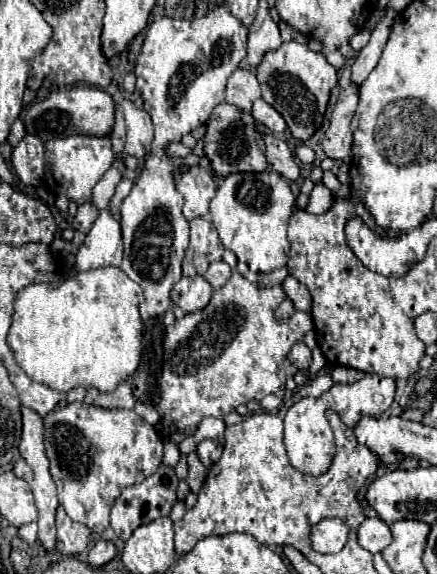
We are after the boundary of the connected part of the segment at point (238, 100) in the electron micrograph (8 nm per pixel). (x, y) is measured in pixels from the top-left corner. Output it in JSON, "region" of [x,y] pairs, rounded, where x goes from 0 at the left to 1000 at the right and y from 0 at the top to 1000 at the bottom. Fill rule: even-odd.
{"region":[[[538,120],[533,131],[524,134],[519,159],[515,159],[515,176],[547,186],[551,193],[570,197],[574,183],[597,169],[597,155],[584,134],[584,124],[574,120]]]}

